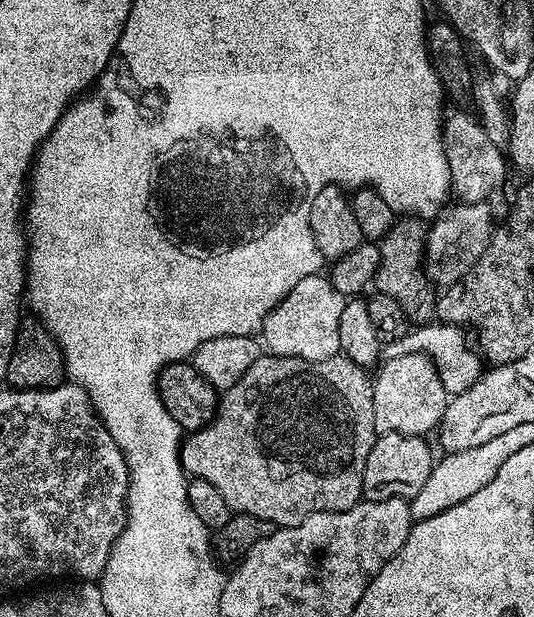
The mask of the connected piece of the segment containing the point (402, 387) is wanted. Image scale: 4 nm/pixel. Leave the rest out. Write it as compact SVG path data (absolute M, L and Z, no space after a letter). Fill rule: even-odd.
M407 353L394 359L386 358L373 379L375 425L378 432L394 431L400 435L428 436L441 422L447 394L436 365L428 355Z

